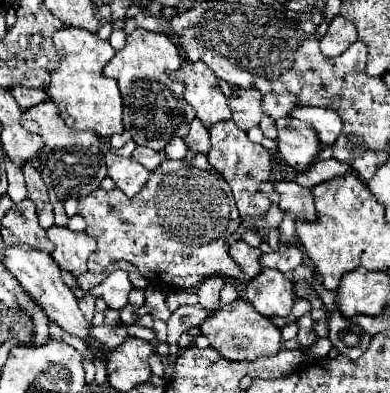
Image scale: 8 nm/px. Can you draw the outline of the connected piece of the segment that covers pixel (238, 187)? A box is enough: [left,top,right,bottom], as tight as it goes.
[208,120,272,222]

